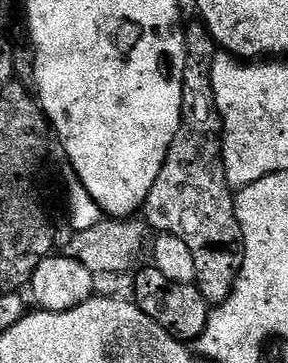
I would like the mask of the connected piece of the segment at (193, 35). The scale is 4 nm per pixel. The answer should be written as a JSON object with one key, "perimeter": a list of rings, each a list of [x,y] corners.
{"perimeter":[[[198,22],[189,25],[182,83],[182,125],[178,127],[178,133],[168,150],[164,166],[160,174],[156,174],[156,182],[152,182],[152,190],[144,205],[145,223],[155,233],[180,238],[180,242],[185,242],[188,250],[192,250],[192,258],[196,262],[198,289],[200,294],[204,294],[207,304],[211,306],[220,305],[230,297],[244,262],[244,242],[234,205],[236,192],[230,187],[222,161],[222,115],[218,112],[212,90],[212,62],[215,51],[214,40],[205,27]]]}

